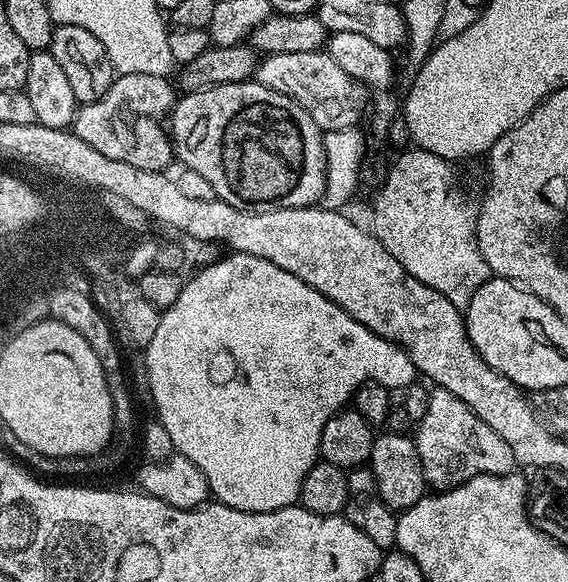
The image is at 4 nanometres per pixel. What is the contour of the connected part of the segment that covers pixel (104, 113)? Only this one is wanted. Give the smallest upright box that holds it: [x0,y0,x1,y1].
[70,72,178,171]

